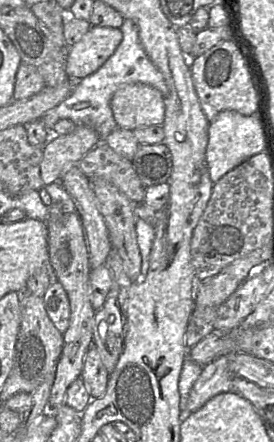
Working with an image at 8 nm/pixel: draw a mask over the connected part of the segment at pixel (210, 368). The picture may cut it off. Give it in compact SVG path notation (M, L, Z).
M222 355L203 366L200 376L190 390L187 410L180 413L181 422L217 394L232 391L232 375L227 355Z

